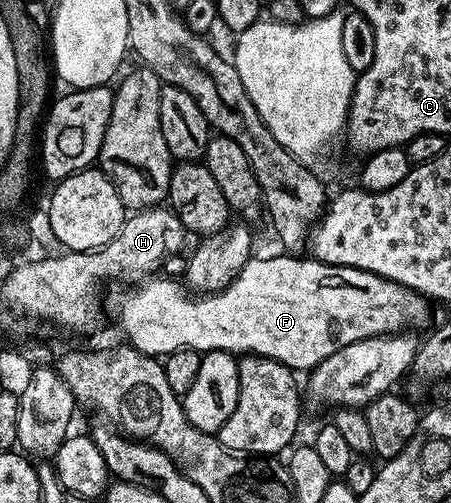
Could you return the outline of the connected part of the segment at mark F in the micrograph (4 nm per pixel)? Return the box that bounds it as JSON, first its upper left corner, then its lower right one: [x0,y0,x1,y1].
[117,253,430,373]

